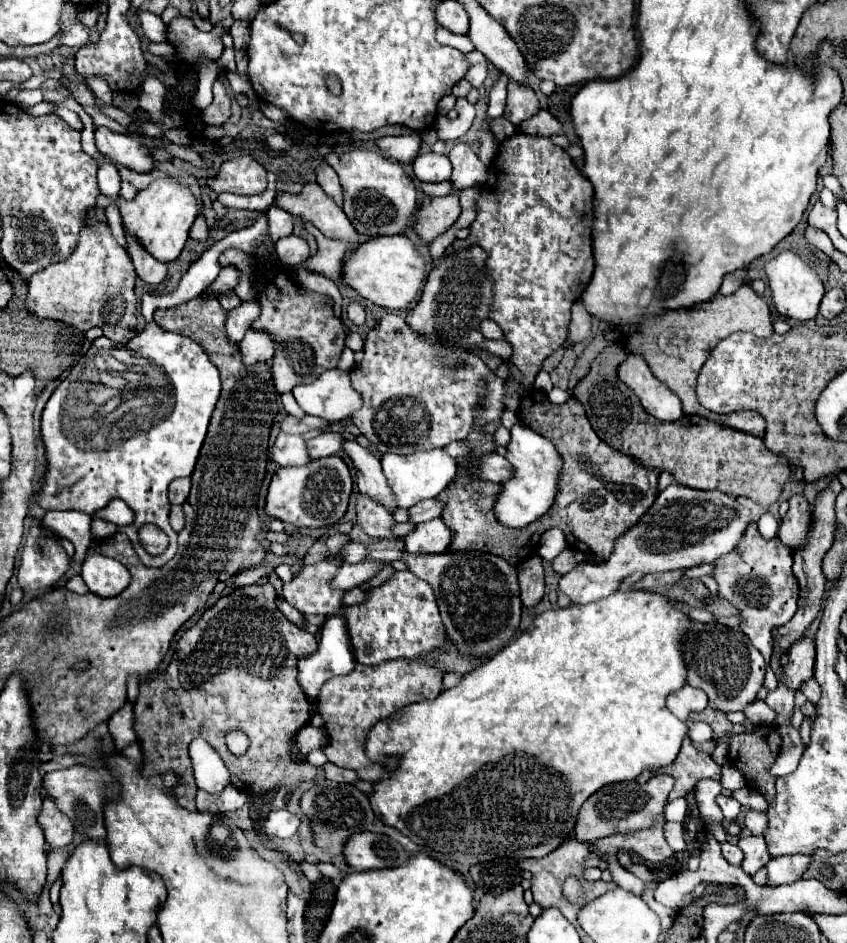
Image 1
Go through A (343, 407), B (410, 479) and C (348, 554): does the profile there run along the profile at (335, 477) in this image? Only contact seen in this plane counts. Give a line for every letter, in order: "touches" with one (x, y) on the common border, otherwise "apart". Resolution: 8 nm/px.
A: apart
B: apart
C: apart

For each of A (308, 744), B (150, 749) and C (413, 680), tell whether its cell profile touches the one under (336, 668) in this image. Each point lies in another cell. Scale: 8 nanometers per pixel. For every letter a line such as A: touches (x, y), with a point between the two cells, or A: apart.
A: apart
B: touches (297, 670)
C: touches (331, 677)

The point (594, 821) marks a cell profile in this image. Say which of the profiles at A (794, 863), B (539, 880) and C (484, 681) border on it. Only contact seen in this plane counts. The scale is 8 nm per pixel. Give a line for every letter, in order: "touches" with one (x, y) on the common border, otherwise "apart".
A: apart
B: touches (580, 840)
C: touches (592, 794)

